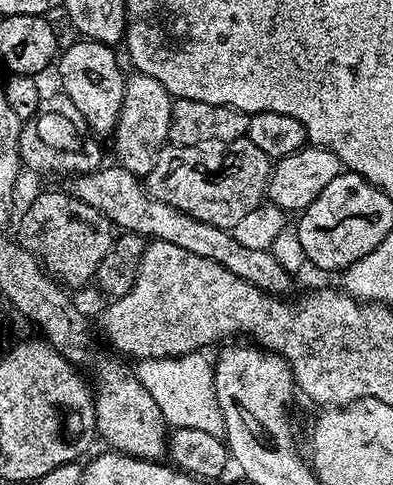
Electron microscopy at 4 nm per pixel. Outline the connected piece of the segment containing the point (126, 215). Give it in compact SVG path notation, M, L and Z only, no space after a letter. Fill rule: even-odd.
M112 164L109 167L94 168L87 173L72 176L70 185L67 185L68 192L73 197L79 198L81 202L87 203L88 206L95 207L116 228L124 232L136 233L144 239L175 243L177 247L182 247L183 250L190 251L193 255L200 255L219 263L232 274L239 275L245 282L259 287L266 293L274 296L288 294L287 291L293 281L292 274L289 274L275 259L272 250L252 250L251 247L239 243L230 230L203 223L202 220L197 220L185 212L179 212L170 204L155 200L150 196L140 178L121 167L120 164Z

